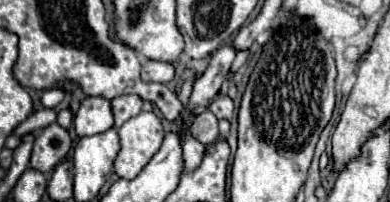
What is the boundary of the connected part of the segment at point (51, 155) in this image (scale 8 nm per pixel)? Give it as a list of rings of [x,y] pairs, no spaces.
[[[52,123],[36,133],[30,167],[48,175],[68,153],[70,135],[58,123]]]

